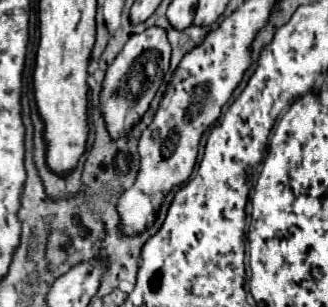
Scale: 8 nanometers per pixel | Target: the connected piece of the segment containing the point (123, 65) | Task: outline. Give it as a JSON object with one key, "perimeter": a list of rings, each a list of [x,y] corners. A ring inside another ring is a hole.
{"perimeter":[[[149,27],[143,33],[131,35],[123,51],[107,69],[101,91],[101,113],[107,121],[107,131],[111,133],[113,139],[123,137],[149,109],[149,103],[153,101],[169,69],[169,57],[171,45],[167,41],[167,31],[163,27]]]}

